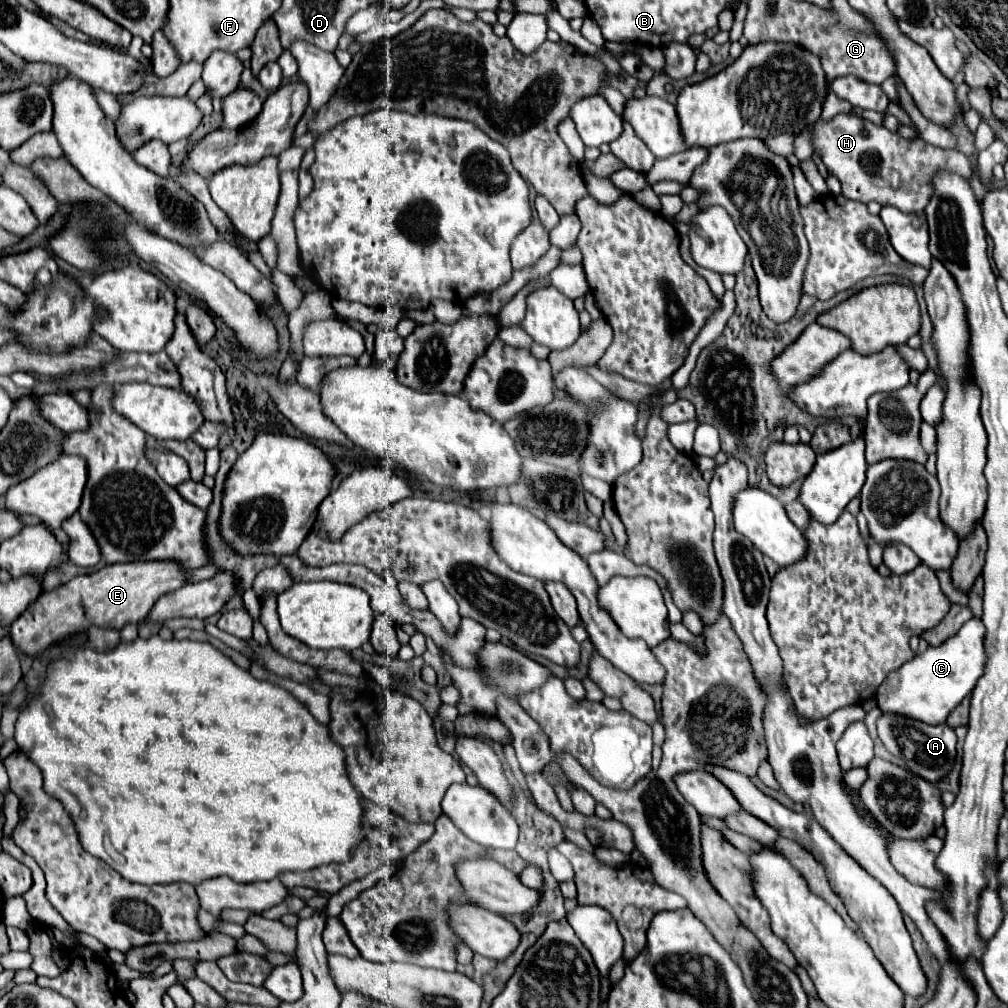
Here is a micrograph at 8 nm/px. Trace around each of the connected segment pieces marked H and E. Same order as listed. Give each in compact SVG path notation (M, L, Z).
M838 114L830 122L818 120L810 128L814 130L814 150L820 152L828 172L832 172L840 180L842 194L850 200L858 200L864 204L876 200L882 206L890 204L890 206L900 208L902 212L920 212L920 210L924 210L924 206L930 200L930 178L938 170L946 168L946 170L958 172L964 178L972 178L972 174L974 174L970 160L962 152L930 146L918 136L916 136L916 140L904 140L896 132L890 132L884 126L876 126L872 122L866 122L856 114Z
M148 560L110 564L88 576L76 576L68 584L62 584L50 592L44 592L32 602L22 616L10 626L10 638L16 650L24 654L40 654L54 640L62 640L70 634L84 632L90 626L112 626L120 630L128 622L142 622L154 608L156 600L182 588L188 582L188 568L176 560Z

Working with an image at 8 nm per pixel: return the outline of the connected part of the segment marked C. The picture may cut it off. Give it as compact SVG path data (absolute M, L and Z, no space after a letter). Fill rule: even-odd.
M978 618L968 620L960 632L938 648L928 648L924 654L906 662L902 668L886 678L886 684L876 692L882 712L898 712L926 724L942 724L946 716L974 690L978 678L984 674L986 628Z

